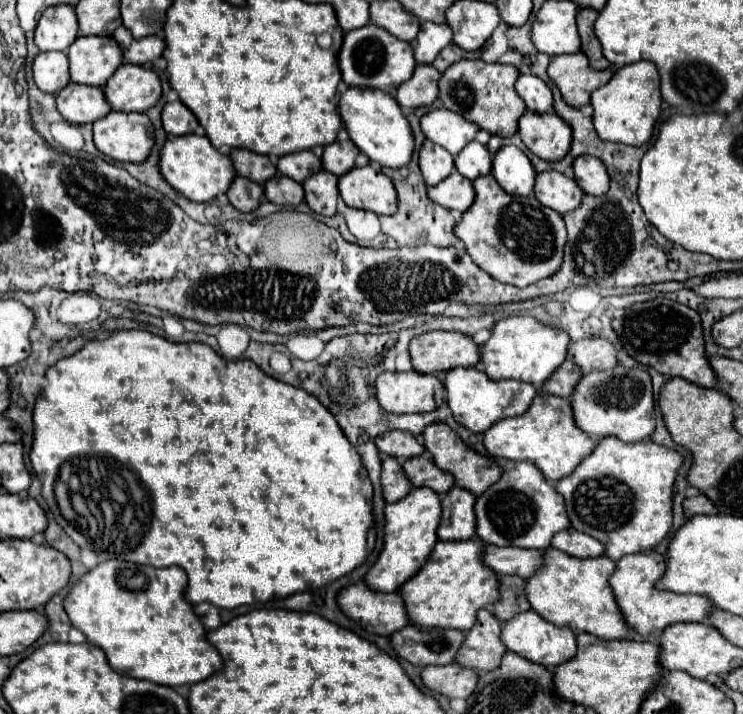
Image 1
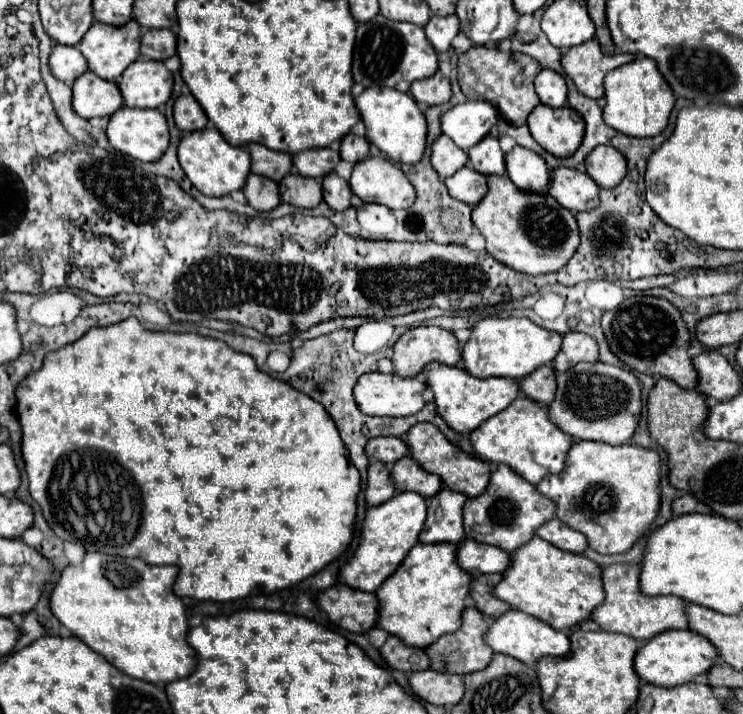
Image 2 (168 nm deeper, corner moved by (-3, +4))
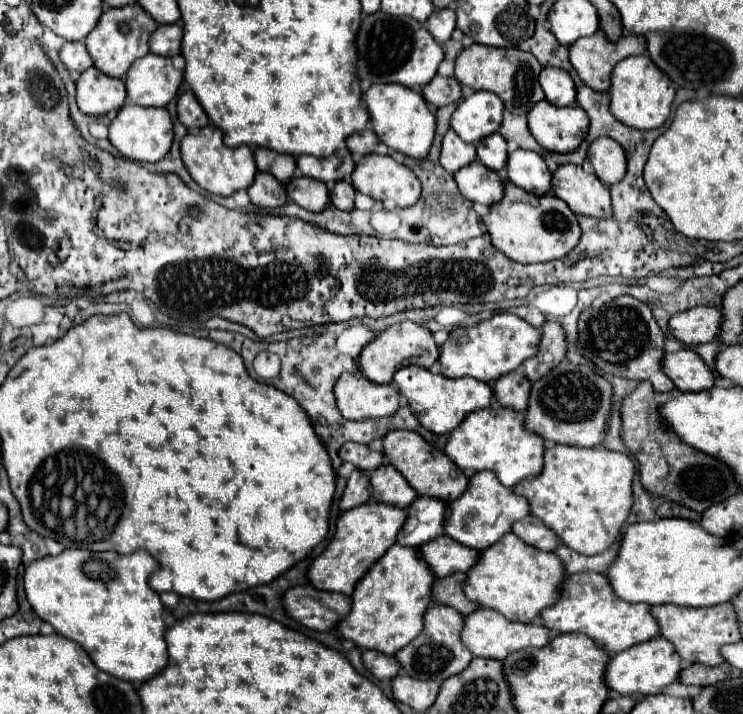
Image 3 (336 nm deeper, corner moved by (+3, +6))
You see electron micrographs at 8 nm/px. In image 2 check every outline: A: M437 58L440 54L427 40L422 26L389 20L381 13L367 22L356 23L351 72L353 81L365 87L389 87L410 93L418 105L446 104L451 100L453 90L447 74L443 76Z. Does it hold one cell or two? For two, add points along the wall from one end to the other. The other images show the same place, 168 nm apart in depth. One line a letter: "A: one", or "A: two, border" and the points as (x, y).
A: two, border (440, 70), (423, 79), (417, 79), (408, 89), (409, 92)

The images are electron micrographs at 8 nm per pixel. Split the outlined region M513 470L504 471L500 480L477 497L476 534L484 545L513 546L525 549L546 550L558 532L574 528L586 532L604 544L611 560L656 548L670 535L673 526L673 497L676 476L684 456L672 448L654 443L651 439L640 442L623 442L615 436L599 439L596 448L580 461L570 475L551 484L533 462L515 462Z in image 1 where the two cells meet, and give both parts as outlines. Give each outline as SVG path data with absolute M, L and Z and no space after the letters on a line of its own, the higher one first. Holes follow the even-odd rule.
M615 436L599 439L596 448L570 475L555 483L564 497L571 528L586 532L604 544L611 560L656 548L673 526L676 476L684 456L651 439L623 442Z
M520 461L515 464L513 470L504 471L496 484L477 497L475 537L482 539L484 545L546 550L551 547L555 534L571 528L564 497L556 491L555 484L546 480L544 474L533 462Z

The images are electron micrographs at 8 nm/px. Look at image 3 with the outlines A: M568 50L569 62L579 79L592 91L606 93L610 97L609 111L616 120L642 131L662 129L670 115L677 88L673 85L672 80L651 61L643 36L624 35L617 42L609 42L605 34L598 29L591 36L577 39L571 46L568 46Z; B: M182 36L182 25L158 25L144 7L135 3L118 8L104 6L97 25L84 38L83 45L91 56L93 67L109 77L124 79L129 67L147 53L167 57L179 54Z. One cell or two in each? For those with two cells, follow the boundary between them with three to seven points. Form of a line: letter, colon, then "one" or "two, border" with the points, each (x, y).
A: two, border (646, 53), (629, 55), (621, 59), (611, 69), (607, 93)
B: two, border (157, 24), (148, 37), (149, 52)

